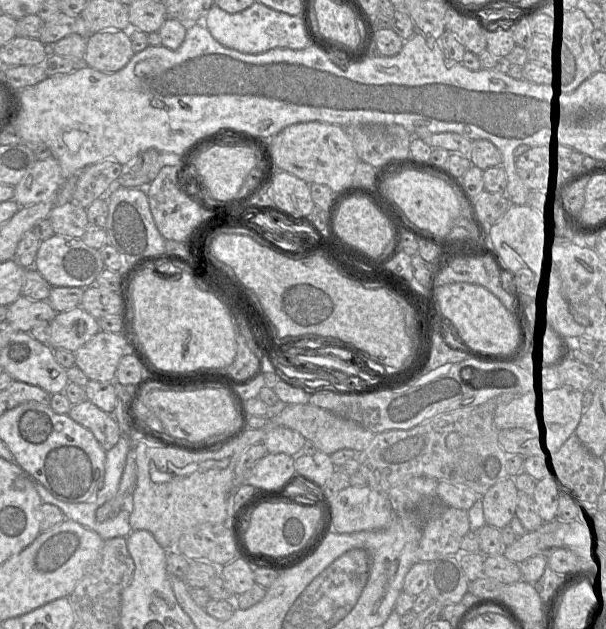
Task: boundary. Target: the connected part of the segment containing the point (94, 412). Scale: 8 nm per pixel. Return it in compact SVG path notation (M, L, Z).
M89 400L73 405L68 416L90 430L105 451L112 449L121 436L114 416L101 410Z

